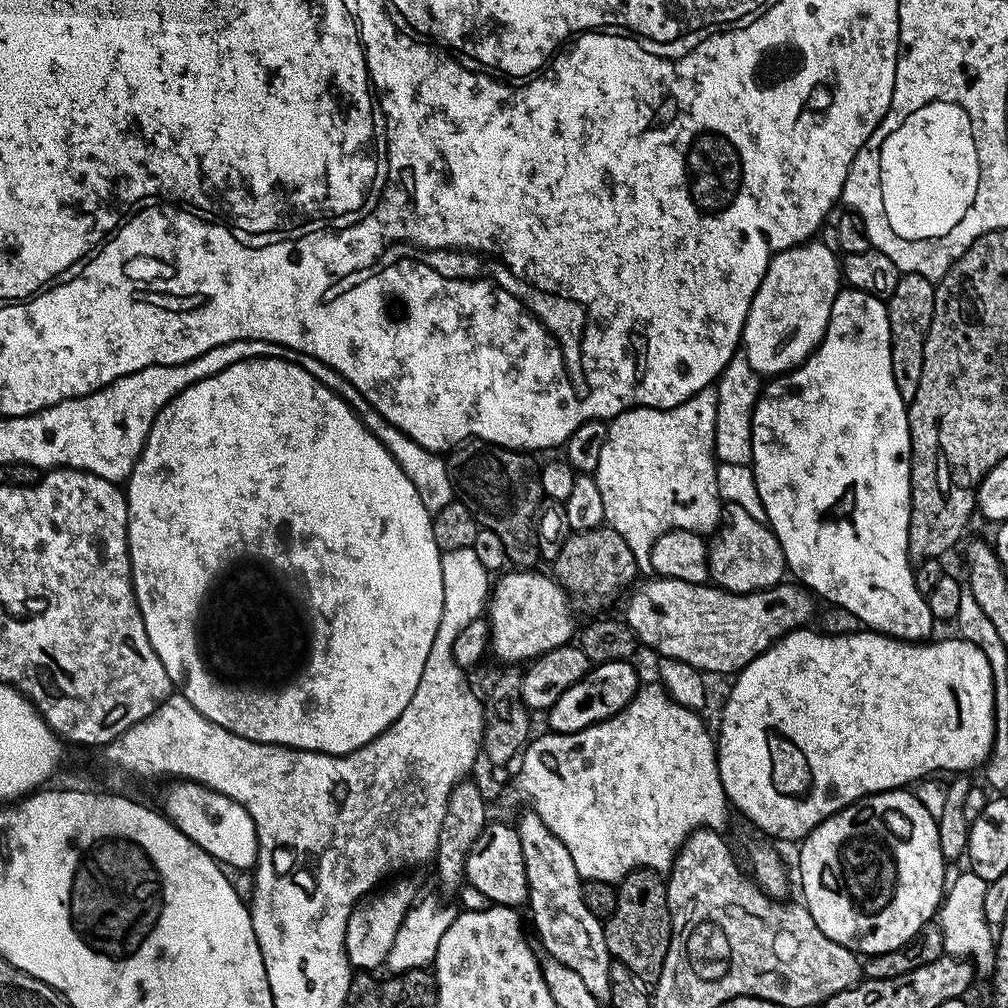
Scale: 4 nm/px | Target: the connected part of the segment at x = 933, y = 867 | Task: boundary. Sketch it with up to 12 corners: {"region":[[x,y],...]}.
{"region":[[911,791],[838,810],[799,848],[826,938],[870,957],[945,895]]}

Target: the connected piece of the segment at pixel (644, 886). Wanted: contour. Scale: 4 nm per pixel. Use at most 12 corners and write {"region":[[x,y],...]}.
{"region":[[635,868],[603,921],[608,953],[654,986],[672,915],[665,877]]}

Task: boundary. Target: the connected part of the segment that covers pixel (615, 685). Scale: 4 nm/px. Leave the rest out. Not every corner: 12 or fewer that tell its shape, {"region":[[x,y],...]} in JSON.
{"region":[[626,660],[595,665],[547,709],[553,732],[617,716],[642,686]]}

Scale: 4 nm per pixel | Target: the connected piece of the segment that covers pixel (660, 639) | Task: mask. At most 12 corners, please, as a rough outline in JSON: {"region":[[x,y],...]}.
{"region":[[651,578],[622,618],[702,674],[805,627],[813,593]]}

